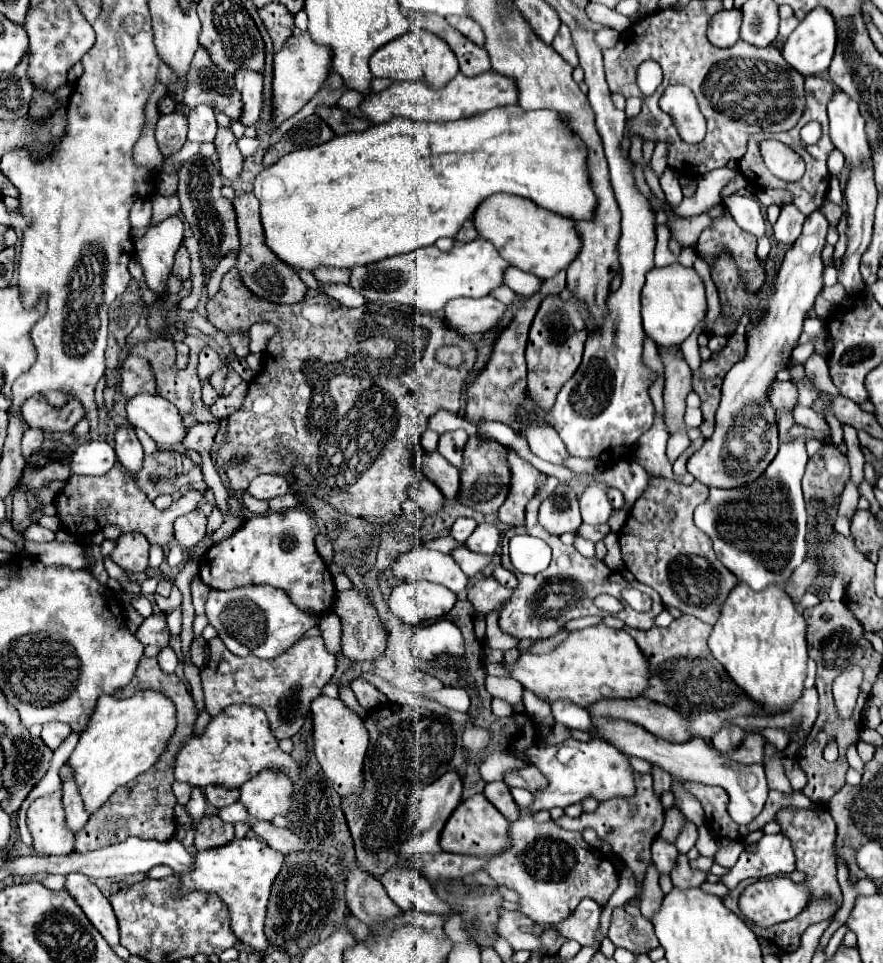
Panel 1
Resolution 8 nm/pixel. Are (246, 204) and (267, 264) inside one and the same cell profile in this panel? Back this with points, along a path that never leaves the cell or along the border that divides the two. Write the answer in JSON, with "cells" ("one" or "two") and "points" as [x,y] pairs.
{"cells":"one","points":[[253,234]]}

